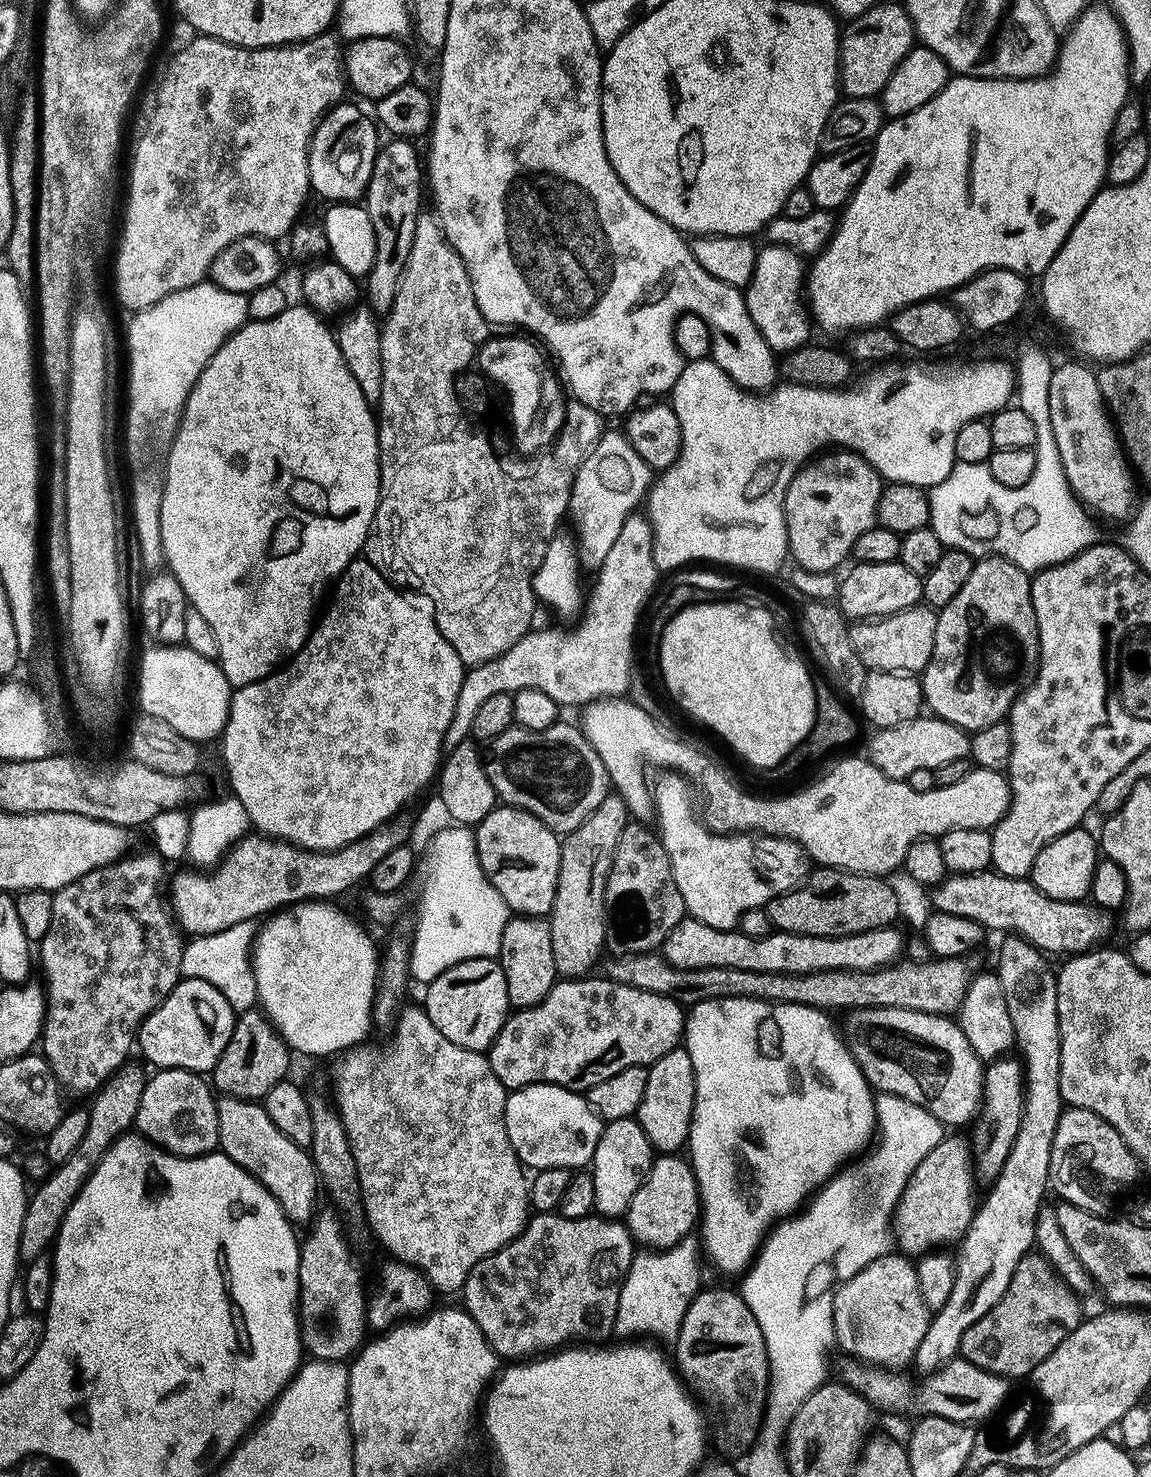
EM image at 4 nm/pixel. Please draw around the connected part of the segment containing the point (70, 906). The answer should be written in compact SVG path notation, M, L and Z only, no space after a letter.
M149 850L141 856L132 856L125 854L119 860L112 864L107 864L101 868L90 870L82 878L70 882L64 888L60 888L54 893L52 905L54 914L50 922L50 930L38 942L38 968L44 971L43 987L46 989L46 1011L44 1014L44 1031L42 1033L42 1055L47 1060L50 1070L56 1075L57 1082L65 1093L73 1092L76 1096L88 1096L100 1091L104 1083L108 1081L118 1069L129 1059L128 1056L134 1052L134 1045L138 1040L138 1033L144 1019L153 1012L172 993L176 985L180 983L182 975L180 967L182 966L182 956L185 941L182 938L182 932L177 925L176 917L173 916L171 907L160 895L166 892L166 876L164 880L165 861L157 855L155 851Z

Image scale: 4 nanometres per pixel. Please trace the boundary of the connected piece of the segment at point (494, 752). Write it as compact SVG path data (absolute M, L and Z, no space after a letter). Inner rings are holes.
M558 722L537 732L519 726L510 727L490 741L489 748L492 749L485 751L482 756L490 786L494 786L497 797L509 808L521 808L534 814L557 834L567 834L582 826L582 822L586 822L586 818L598 810L598 802L610 795L608 771L606 766L602 766L602 758L575 723L564 723Z

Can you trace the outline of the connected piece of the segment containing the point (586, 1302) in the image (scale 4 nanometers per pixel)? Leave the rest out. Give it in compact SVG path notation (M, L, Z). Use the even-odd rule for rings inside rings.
M541 1212L533 1215L520 1235L515 1236L509 1244L493 1252L491 1256L482 1258L470 1270L462 1289L462 1307L464 1311L478 1322L482 1334L487 1338L488 1344L497 1357L503 1358L508 1362L520 1362L525 1358L535 1357L537 1354L548 1354L553 1350L559 1349L565 1342L572 1342L575 1336L588 1336L592 1332L593 1341L604 1342L607 1336L613 1335L613 1324L615 1316L618 1314L619 1291L622 1290L623 1280L630 1270L632 1258L634 1255L634 1241L632 1235L628 1232L627 1223L621 1222L616 1218L605 1218L599 1214L593 1214L586 1218L566 1218L556 1212Z

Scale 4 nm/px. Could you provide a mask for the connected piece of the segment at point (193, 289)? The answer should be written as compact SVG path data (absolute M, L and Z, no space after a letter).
M205 282L178 290L162 298L154 306L143 308L131 319L132 325L128 328L128 452L140 467L132 480L132 512L136 515L136 532L140 535L140 552L144 555L144 564L152 568L148 570L156 570L161 567L164 560L164 547L160 544L160 507L164 489L161 469L148 467L159 456L160 459L167 457L168 449L172 447L176 437L180 415L184 413L190 390L194 390L210 358L214 358L214 354L224 342L249 319L248 296Z

